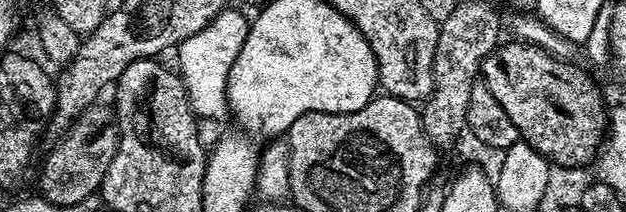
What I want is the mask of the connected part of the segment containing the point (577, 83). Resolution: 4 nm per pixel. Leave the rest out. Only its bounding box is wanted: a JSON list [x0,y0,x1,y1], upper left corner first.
[481,42,609,167]

